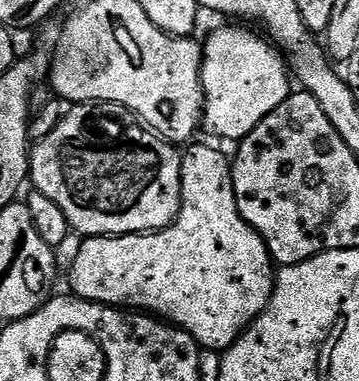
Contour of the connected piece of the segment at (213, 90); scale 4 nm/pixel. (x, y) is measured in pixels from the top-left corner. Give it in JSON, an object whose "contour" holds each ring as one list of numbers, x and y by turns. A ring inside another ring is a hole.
{"contour":[[219,28,203,44,201,124,223,140,244,140,293,91,293,80,284,57,262,35,259,36,243,28]]}

